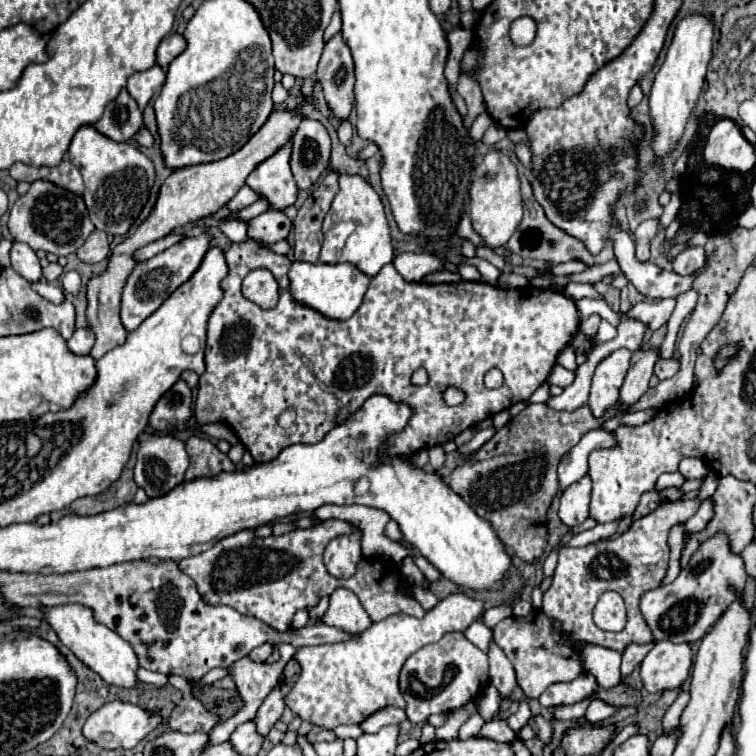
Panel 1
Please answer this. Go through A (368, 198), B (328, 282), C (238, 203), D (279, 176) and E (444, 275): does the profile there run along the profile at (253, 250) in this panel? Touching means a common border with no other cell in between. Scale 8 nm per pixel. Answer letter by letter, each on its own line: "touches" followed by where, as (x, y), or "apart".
A: touches (381, 268)
B: touches (315, 308)
C: apart
D: apart
E: touches (441, 282)

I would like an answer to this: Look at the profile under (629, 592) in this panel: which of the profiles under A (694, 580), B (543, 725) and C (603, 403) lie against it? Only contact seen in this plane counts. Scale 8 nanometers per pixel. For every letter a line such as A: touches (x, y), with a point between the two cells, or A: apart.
A: touches (642, 615)
B: apart
C: apart

